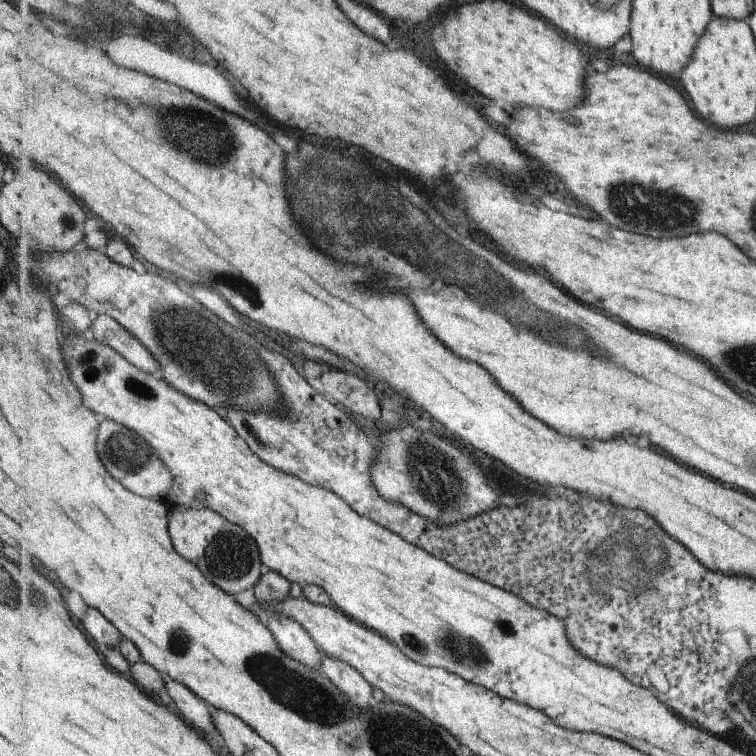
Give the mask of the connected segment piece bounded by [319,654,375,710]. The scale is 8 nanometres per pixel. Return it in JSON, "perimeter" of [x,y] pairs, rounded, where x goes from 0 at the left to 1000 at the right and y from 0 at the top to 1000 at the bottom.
{"perimeter":[[[427,865],[422,885],[464,923],[466,933],[472,933],[476,939],[493,934],[493,906],[466,878]]]}

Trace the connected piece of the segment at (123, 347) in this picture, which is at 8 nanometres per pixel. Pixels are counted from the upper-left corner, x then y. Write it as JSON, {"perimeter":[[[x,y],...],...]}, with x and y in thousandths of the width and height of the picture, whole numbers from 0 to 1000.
{"perimeter":[[[132,417],[119,442],[131,452],[157,464],[157,468],[187,489],[213,496],[214,484],[205,470],[147,417]]]}

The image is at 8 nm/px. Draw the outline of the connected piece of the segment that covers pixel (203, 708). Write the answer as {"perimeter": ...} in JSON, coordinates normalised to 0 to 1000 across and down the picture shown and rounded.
{"perimeter":[[[214,890],[214,893],[218,897],[220,913],[241,942],[241,947],[247,950],[261,966],[269,966],[276,979],[296,981],[282,955],[280,939],[275,929],[263,923],[245,903],[224,896],[222,892]]]}

